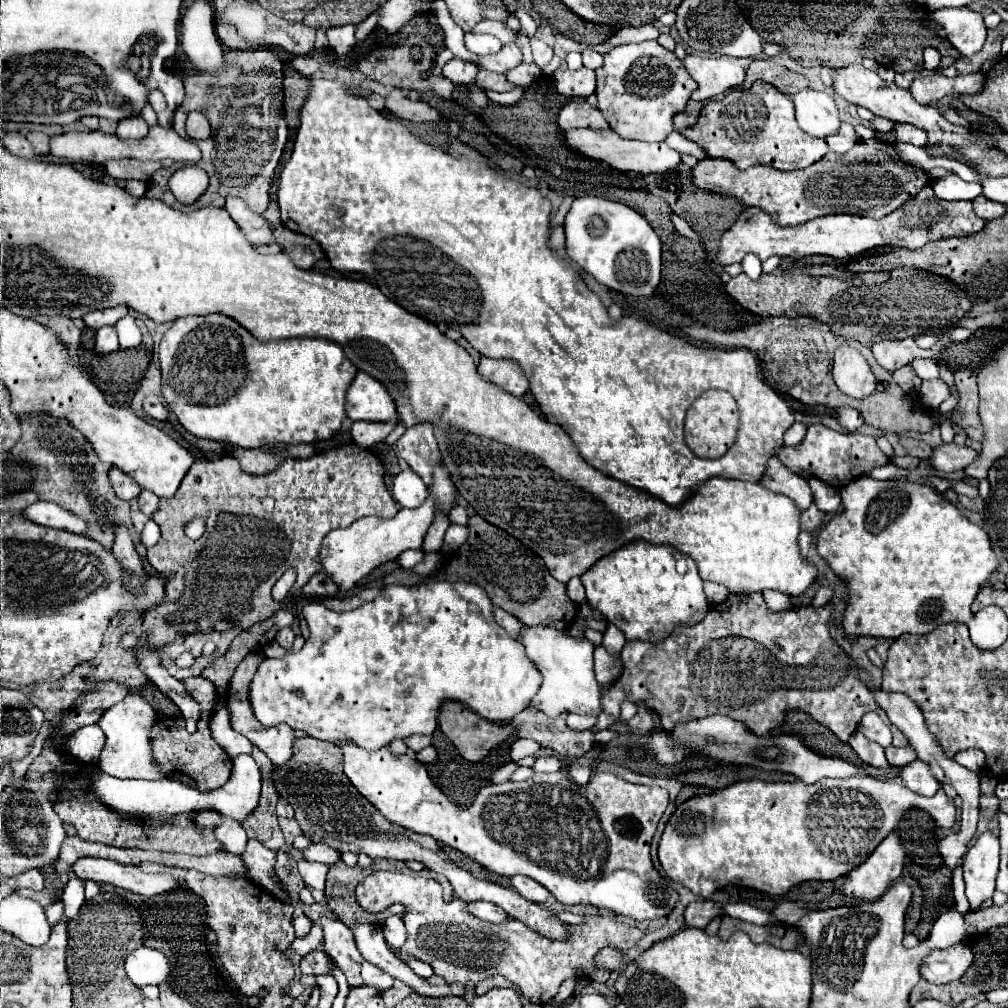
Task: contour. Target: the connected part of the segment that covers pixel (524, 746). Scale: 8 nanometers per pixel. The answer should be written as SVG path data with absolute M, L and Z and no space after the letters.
M516 739L510 747L510 757L512 757L512 761L518 761L522 757L534 755L536 751L538 751L538 743L534 743L532 739Z

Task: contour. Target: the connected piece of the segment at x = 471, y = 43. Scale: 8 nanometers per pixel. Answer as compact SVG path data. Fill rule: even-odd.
M466 33L464 47L476 55L494 55L500 51L502 43L494 35L480 35L480 33Z

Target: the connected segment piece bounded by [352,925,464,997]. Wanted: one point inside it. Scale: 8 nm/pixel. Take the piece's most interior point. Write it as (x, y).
(369, 938)

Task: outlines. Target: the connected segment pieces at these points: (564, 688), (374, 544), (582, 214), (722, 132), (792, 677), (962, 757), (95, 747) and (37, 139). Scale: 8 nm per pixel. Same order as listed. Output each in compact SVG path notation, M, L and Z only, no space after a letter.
M552 625L524 627L518 641L526 649L526 657L542 673L542 687L532 697L530 707L546 713L548 717L560 713L578 713L578 715L598 715L600 713L600 685L594 679L592 667L592 643L588 639L576 639L566 631L560 631Z
M438 465L434 471L434 483L430 487L430 495L428 495L424 505L420 505L416 509L403 507L398 511L398 515L392 519L362 517L362 519L354 521L352 527L330 531L324 537L324 543L322 543L320 555L318 555L318 561L322 565L322 573L328 573L332 577L332 581L338 583L340 591L348 591L362 577L370 575L378 565L382 565L386 561L394 561L406 549L420 549L424 535L434 521L434 503L438 503L442 507L442 511L448 513L450 507L456 505L454 495L456 495L456 489L450 481L446 467Z
M584 195L574 199L568 211L564 235L568 257L588 271L598 283L632 297L654 295L660 283L656 277L656 259L660 259L662 243L640 213L604 197Z
M756 81L750 89L734 89L722 101L706 103L698 123L684 129L682 135L698 143L708 157L728 159L738 169L764 163L780 171L794 171L816 163L828 153L826 141L814 139L798 127L792 99L766 81Z
M760 593L730 595L724 603L712 605L704 621L692 627L680 625L660 643L628 641L620 653L624 671L614 687L602 697L602 713L596 731L608 729L612 721L620 719L622 701L632 701L658 711L666 731L676 727L678 721L692 721L706 715L728 715L734 721L742 721L754 735L766 735L782 723L786 711L800 709L826 725L838 739L848 741L866 711L874 711L880 717L884 717L884 711L876 707L874 699L868 699L872 693L858 681L852 659L830 637L830 615L832 605L806 605L772 613Z
M966 749L956 755L957 761L968 769L980 772L985 768L985 755L980 749Z
M97 724L84 726L70 735L73 757L84 762L97 762L104 747L104 733Z
M28 133L26 139L32 143L36 155L48 155L50 153L50 137L46 133Z

